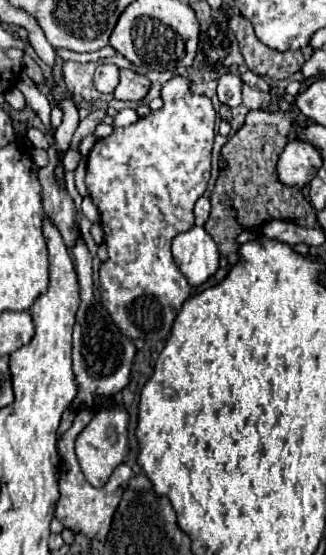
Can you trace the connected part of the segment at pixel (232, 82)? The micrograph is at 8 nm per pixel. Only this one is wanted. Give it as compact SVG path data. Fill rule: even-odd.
M224 74L218 80L218 100L228 106L238 106L242 102L242 80L234 74Z

